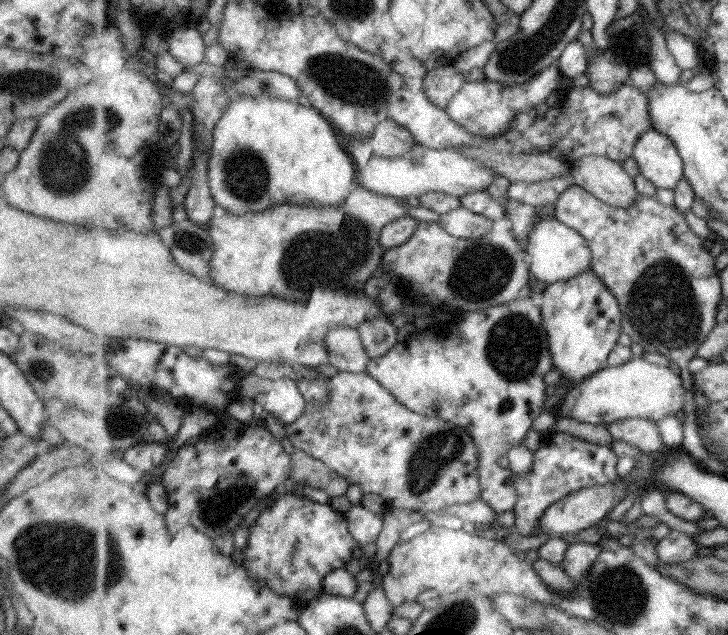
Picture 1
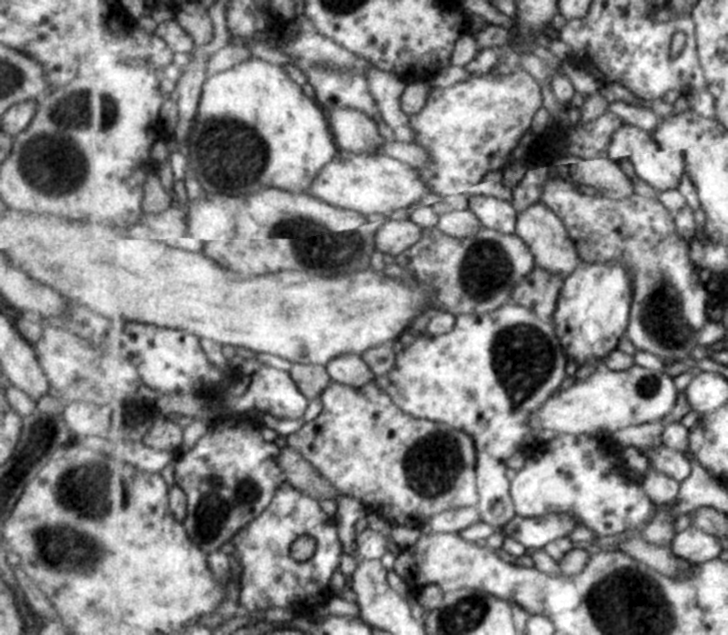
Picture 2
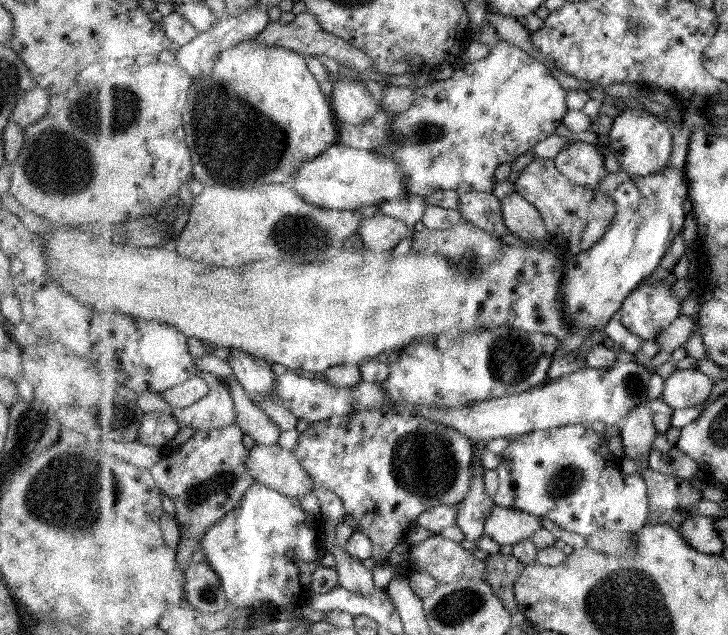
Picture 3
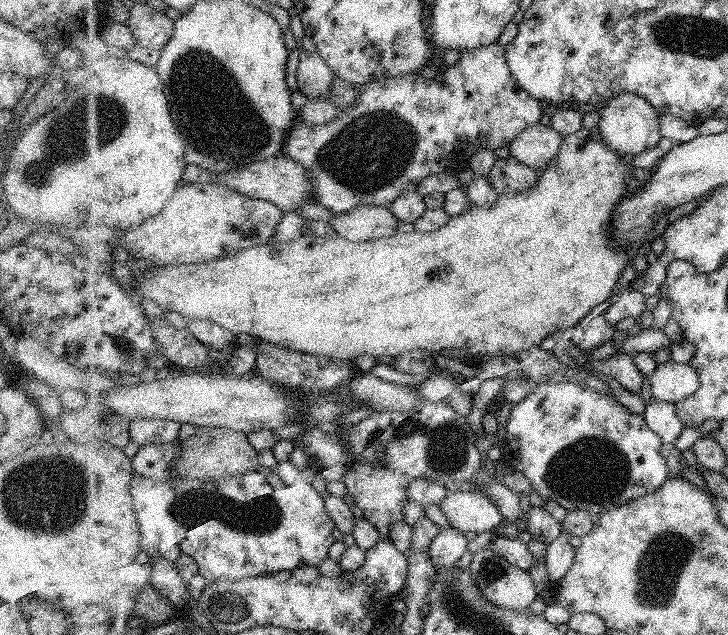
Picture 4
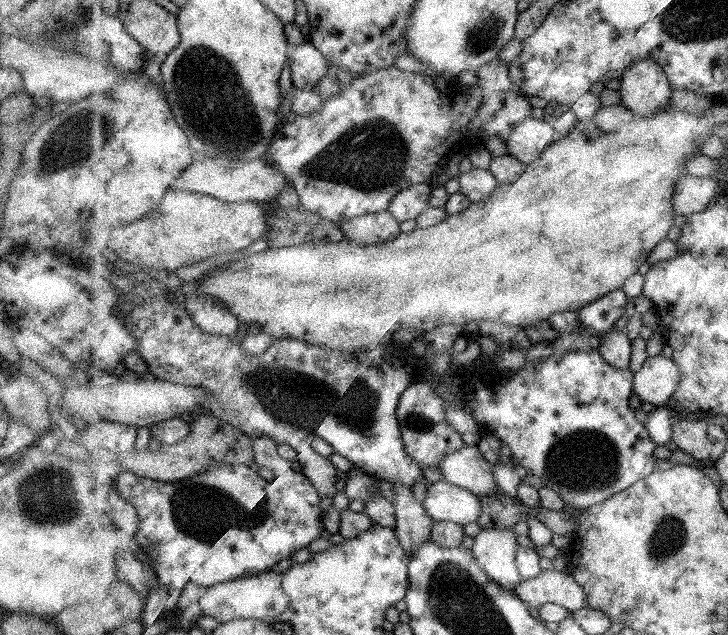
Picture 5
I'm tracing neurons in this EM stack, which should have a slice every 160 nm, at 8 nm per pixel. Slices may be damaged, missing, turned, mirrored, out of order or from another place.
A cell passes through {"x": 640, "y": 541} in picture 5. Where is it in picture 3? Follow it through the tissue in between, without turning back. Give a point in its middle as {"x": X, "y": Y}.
{"x": 681, "y": 615}

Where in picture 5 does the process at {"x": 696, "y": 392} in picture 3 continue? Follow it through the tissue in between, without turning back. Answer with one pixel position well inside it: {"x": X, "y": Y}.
{"x": 656, "y": 382}

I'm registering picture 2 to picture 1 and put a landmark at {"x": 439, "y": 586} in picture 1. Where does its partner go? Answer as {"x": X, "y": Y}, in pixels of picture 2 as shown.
{"x": 445, "y": 595}

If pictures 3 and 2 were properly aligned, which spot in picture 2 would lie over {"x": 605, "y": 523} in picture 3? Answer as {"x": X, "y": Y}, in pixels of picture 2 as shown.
{"x": 616, "y": 522}

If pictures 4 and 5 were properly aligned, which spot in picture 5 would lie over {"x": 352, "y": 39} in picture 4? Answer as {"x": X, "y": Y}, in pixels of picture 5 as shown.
{"x": 358, "y": 43}

